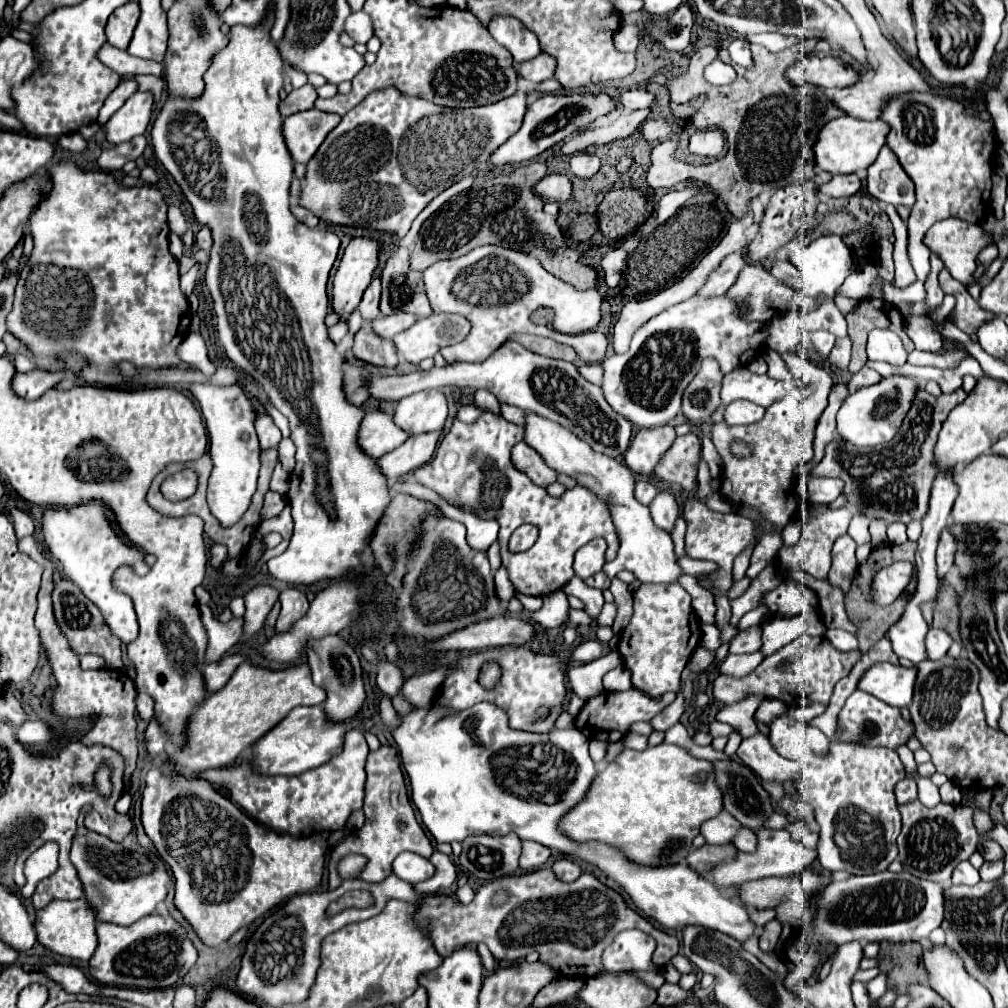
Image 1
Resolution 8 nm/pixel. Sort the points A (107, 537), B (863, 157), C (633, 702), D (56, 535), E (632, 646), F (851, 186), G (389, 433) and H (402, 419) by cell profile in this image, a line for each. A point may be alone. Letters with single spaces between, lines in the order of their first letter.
A D
B
C
E
F
G
H

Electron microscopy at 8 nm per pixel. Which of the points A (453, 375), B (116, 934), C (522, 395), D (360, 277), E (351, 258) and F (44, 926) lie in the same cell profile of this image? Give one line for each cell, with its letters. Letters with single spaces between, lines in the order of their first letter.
A C
B
D E
F

